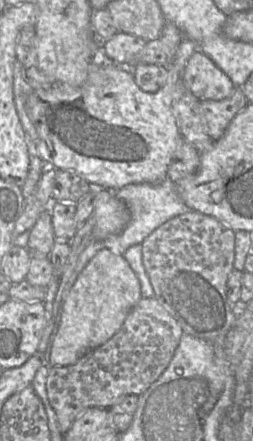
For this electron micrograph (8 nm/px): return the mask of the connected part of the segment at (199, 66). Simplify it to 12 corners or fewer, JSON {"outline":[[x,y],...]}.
{"outline":[[202,51],[188,59],[182,76],[199,100],[222,100],[235,89]]}

